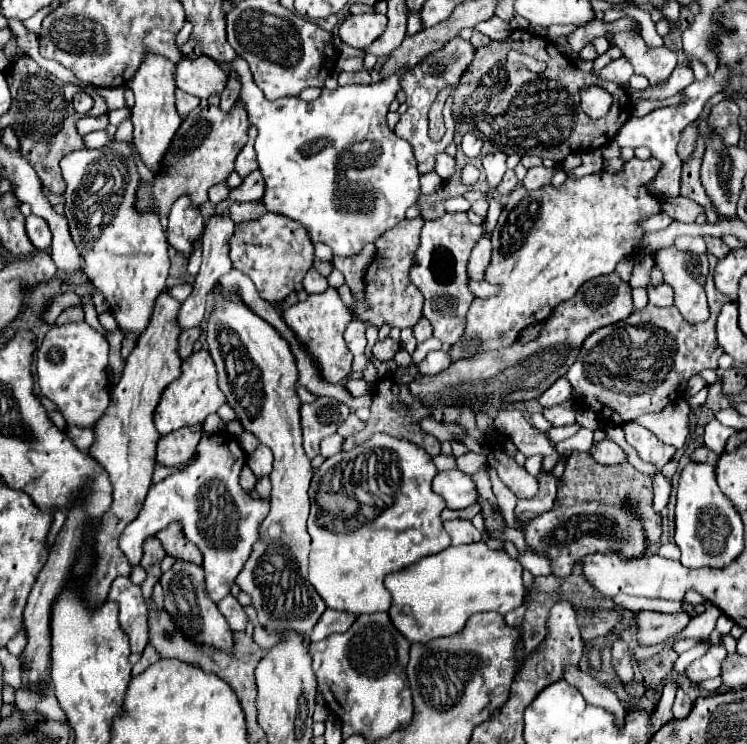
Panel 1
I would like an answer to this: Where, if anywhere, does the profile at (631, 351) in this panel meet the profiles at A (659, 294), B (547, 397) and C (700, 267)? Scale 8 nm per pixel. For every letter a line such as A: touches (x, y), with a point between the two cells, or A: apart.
A: touches (659, 306)
B: touches (571, 385)
C: touches (706, 302)

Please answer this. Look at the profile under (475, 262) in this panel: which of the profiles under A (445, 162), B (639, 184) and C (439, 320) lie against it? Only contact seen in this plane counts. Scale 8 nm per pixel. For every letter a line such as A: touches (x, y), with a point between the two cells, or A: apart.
A: apart
B: touches (490, 259)
C: touches (469, 257)

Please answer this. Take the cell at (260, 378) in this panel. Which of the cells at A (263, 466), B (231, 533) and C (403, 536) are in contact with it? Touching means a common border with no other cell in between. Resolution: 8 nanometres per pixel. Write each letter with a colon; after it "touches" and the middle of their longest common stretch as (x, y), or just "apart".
A: touches (272, 455)
B: touches (257, 541)
C: touches (308, 572)

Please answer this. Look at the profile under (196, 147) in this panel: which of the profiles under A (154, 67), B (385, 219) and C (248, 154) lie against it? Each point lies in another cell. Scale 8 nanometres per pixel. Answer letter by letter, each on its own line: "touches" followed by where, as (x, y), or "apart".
A: touches (168, 149)
B: touches (245, 110)
C: touches (241, 147)

